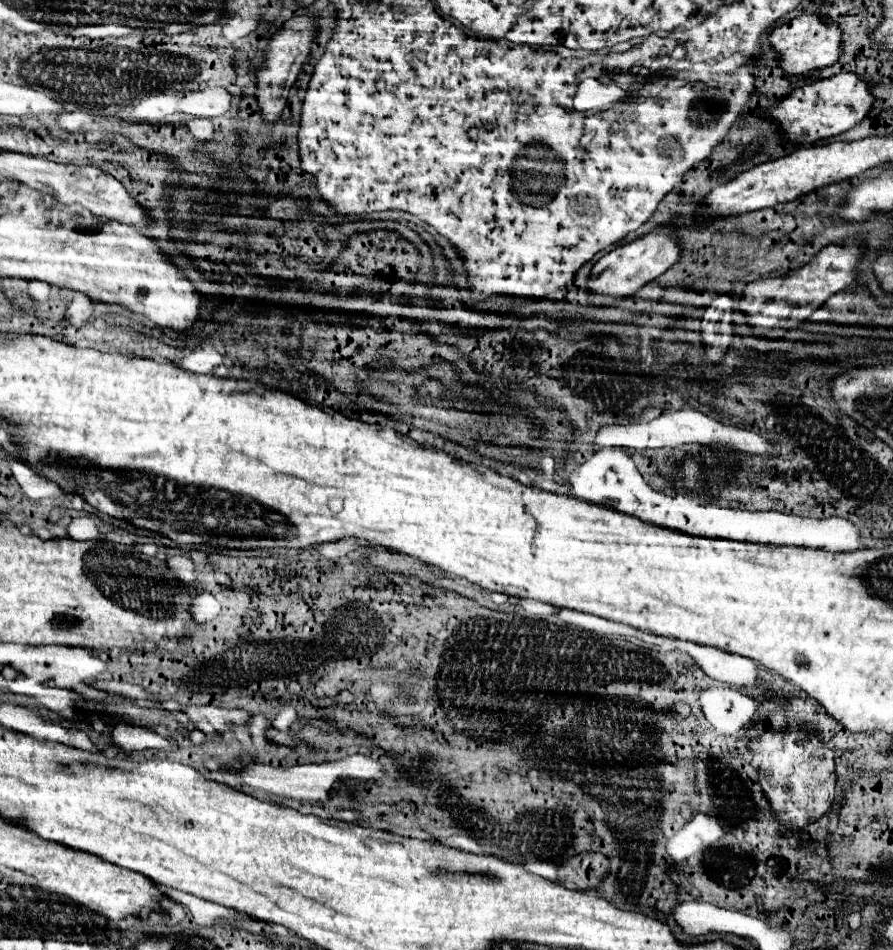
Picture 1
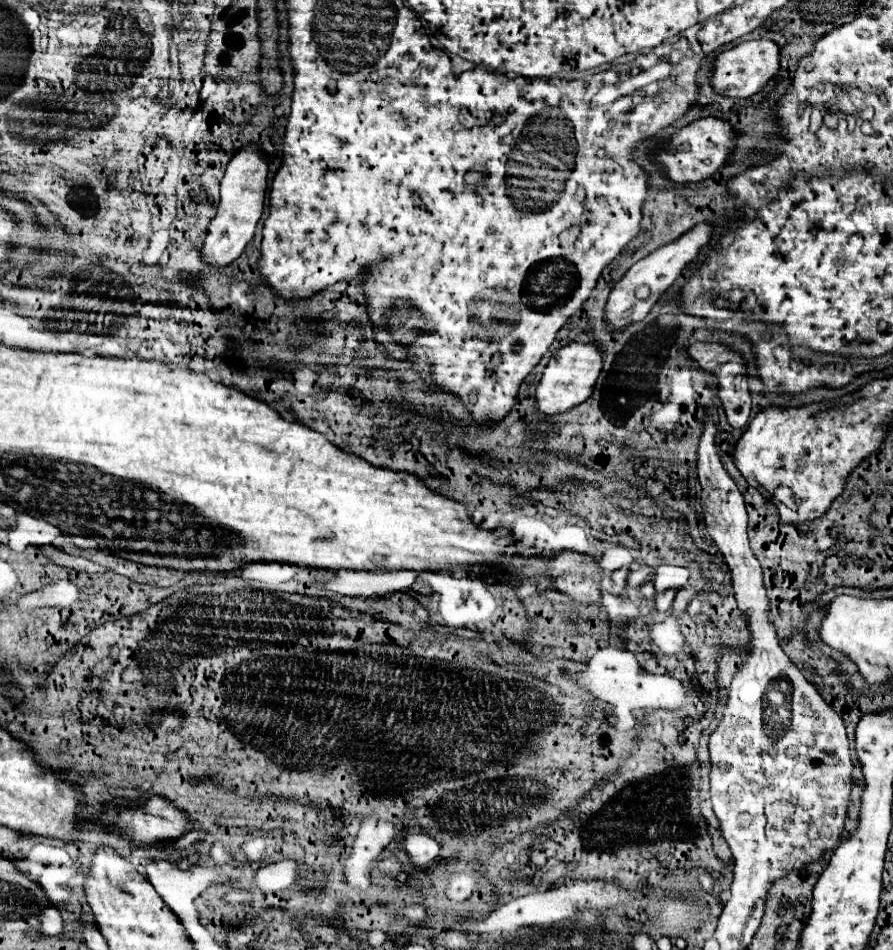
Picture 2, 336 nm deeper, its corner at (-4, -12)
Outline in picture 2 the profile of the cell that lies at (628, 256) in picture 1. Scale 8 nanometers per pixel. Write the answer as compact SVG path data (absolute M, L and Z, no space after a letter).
M570 343L558 351L554 351L552 359L548 361L542 379L538 383L538 397L536 397L536 409L542 415L544 421L548 421L552 415L562 415L576 405L584 403L596 385L596 379L602 369L602 353L592 343Z

